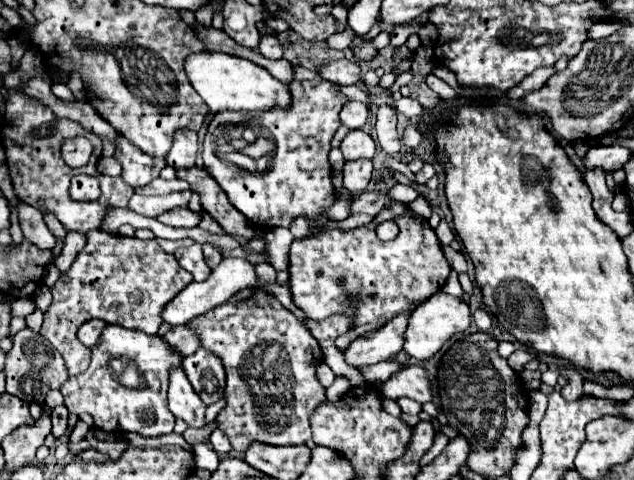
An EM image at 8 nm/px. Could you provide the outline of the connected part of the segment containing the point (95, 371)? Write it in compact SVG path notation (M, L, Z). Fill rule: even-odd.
M107 325L99 337L99 343L93 347L89 369L77 377L69 377L59 391L69 413L89 413L93 417L95 429L105 433L121 429L127 433L139 433L143 437L157 437L171 433L175 425L175 417L167 409L167 385L171 367L179 367L181 361L183 355L159 335L123 329L121 325ZM129 363L133 363L137 371L127 371ZM131 375L135 377L131 379Z

